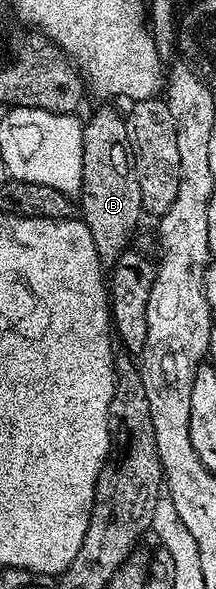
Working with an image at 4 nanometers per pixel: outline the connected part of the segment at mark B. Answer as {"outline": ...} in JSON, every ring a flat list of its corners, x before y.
{"outline":[[102,105,106,106,94,111,88,122,86,120,83,125,83,178,80,214,82,221,92,234,98,258,103,267,112,268,116,260,129,247,129,235,144,211,140,186,138,181,132,177,125,117,120,116,110,107,113,105]]}

